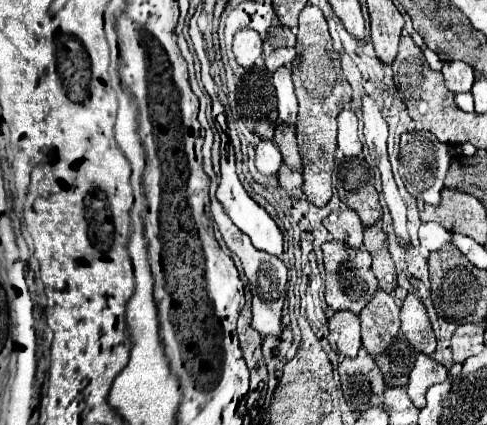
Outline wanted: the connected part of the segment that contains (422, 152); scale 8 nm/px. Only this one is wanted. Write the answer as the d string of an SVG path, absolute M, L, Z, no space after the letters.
M411 131L411 133L403 133L401 135L401 153L399 153L399 163L401 163L401 177L405 181L407 191L421 199L423 203L435 205L439 203L439 193L443 189L443 179L445 173L451 165L451 147L447 143L441 143L439 139L435 139L431 133L427 131Z

